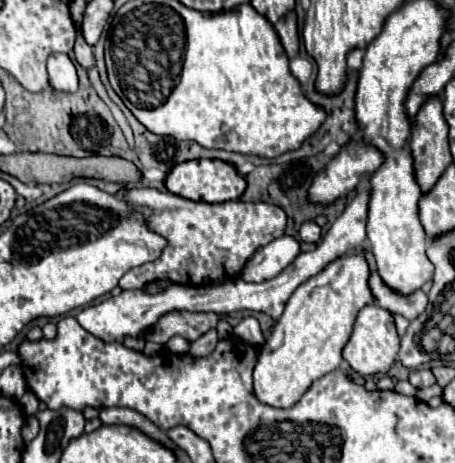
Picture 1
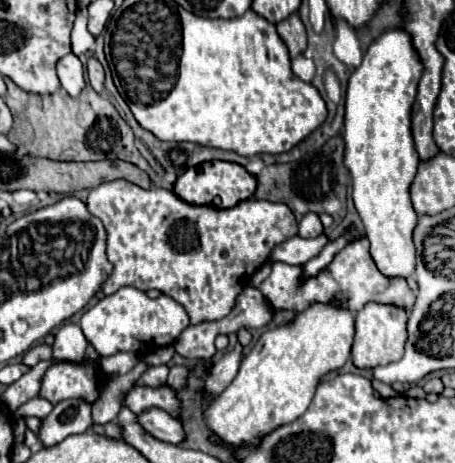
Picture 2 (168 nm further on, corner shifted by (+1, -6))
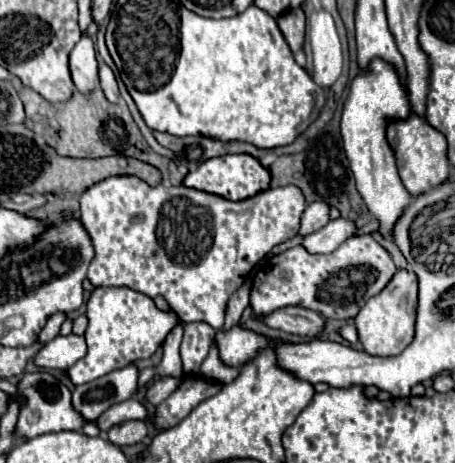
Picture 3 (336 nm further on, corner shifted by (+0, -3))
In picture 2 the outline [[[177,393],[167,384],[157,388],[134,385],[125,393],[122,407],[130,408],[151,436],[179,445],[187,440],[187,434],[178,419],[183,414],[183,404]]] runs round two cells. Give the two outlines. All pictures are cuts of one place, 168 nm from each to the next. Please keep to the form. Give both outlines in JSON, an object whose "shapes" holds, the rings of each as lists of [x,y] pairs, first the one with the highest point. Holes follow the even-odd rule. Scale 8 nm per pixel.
{"shapes":[[[[167,384],[151,388],[134,385],[125,393],[122,407],[130,408],[136,415],[143,414],[151,408],[167,412],[172,418],[181,418],[183,404],[177,396],[178,390]]],[[[151,408],[151,410],[137,415],[137,418],[141,426],[151,436],[157,438],[157,440],[175,445],[179,445],[181,442],[187,440],[187,434],[185,434],[185,430],[179,419],[172,418],[172,416],[169,416],[163,410]]]]}

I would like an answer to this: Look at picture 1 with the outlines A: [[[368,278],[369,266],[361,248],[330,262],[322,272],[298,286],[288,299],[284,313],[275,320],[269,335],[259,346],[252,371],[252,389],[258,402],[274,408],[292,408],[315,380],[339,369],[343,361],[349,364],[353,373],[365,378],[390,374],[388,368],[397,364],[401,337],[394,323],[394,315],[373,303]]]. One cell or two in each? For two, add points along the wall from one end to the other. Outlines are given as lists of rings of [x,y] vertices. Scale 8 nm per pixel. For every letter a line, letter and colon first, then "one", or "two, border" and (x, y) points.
A: two, border (373, 303), (368, 303), (356, 315), (352, 331), (341, 351), (343, 360)

